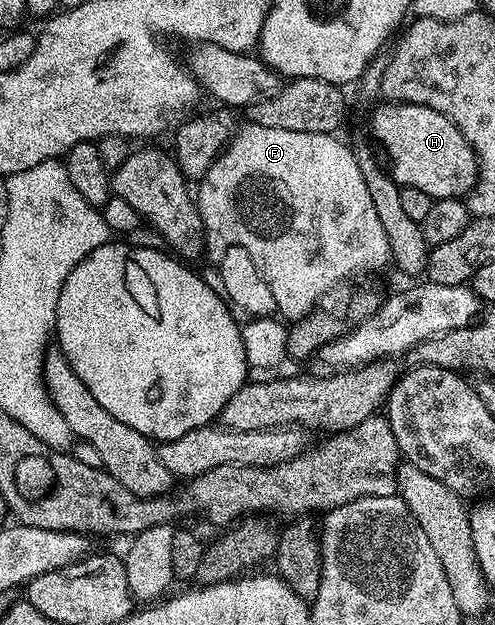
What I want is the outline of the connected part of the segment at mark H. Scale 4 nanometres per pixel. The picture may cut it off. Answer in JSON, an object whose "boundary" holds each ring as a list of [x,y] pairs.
{"boundary":[[[380,105],[372,113],[371,140],[388,156],[387,168],[401,187],[418,187],[432,198],[463,198],[478,180],[476,152],[446,115],[425,105]]]}

